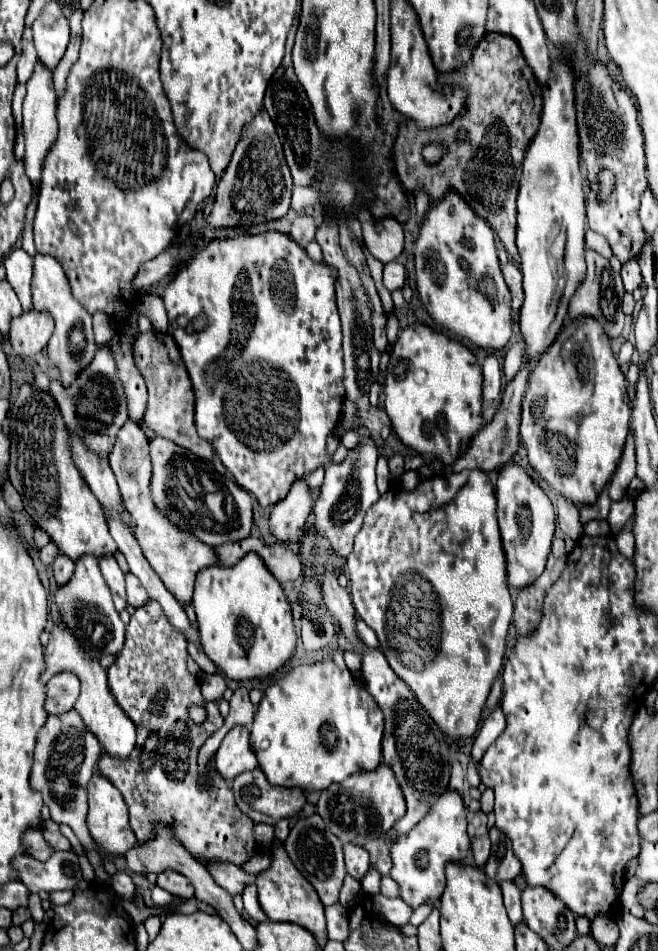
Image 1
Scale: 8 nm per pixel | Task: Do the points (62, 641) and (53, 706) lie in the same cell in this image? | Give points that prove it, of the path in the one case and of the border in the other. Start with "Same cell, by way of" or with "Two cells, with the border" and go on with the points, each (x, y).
Two cells, with the border (44, 684), (48, 683), (52, 676), (62, 672), (75, 674), (79, 678), (81, 692), (73, 709)

